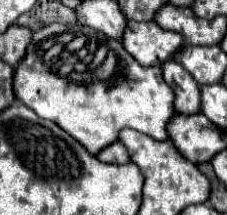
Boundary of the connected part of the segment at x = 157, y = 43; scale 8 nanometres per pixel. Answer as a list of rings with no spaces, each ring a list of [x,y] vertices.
[[[129,21],[123,45],[143,67],[151,67],[171,61],[173,55],[183,49],[185,39],[173,31],[161,29],[157,23]]]

